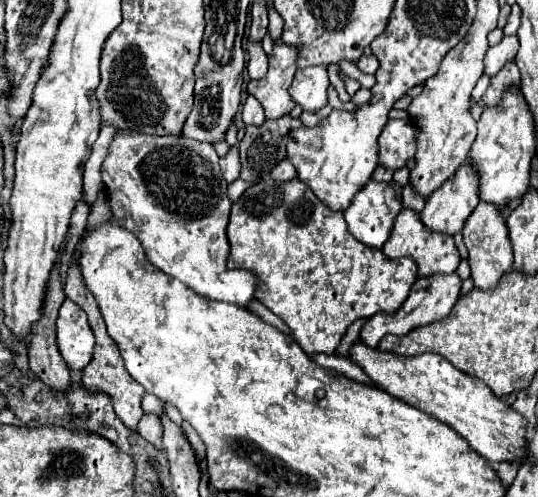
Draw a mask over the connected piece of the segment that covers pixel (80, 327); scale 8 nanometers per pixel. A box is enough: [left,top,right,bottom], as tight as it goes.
[57,299,95,371]

